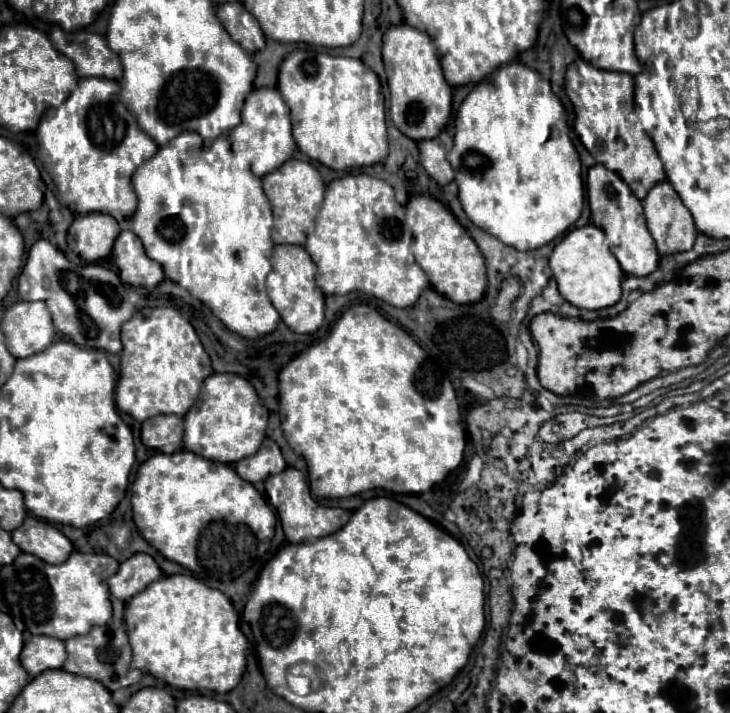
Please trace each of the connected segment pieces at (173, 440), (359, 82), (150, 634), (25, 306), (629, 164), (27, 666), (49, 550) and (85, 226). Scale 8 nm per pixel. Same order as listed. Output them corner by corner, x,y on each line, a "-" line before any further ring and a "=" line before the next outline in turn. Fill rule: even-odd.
157,415
143,421
141,441
145,447
167,451
181,449
183,439
183,417
179,415
=
297,49
279,69
281,97
291,107
293,137
301,153
333,171
367,167
387,157
387,127
381,83
361,59
=
191,575
161,577
145,591
137,593
127,603
125,625
133,649
133,667
151,673
175,689
227,693
241,681
241,675
246,669
247,638
241,633
239,615
221,591
203,585
=
19,301
9,307
1,321
9,353
23,359
39,353
55,341
55,327
51,313
43,301
=
579,57
567,67
565,91
577,113
575,131
587,151
597,163
603,163
607,169
617,173
643,201
653,185
667,179
667,173
661,165
657,147
635,113
635,77
637,75
595,69
=
31,637
21,651
21,665
31,677
37,677
45,669
61,669
65,659
65,643
55,637
=
33,515
25,517
23,525
17,527
11,537
23,553
31,553
53,565
65,561
73,551
71,541
57,527
=
87,213
77,215
67,233
67,245
85,261
97,261
111,255
113,241
121,233
121,229
109,215
105,213

